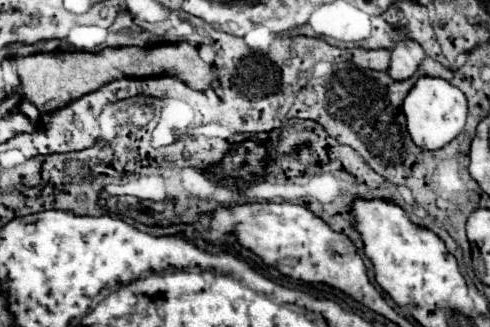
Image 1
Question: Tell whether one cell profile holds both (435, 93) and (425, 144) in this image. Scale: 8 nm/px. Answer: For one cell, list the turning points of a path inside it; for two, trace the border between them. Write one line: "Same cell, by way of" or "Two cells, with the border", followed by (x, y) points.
Same cell, by way of (436, 117)

